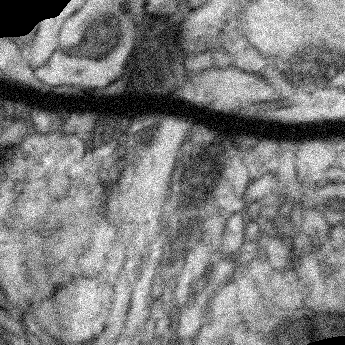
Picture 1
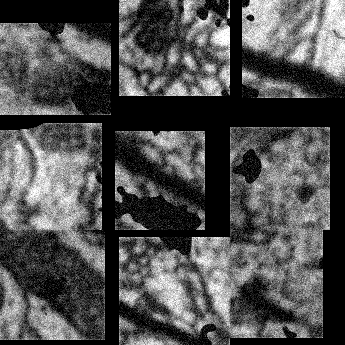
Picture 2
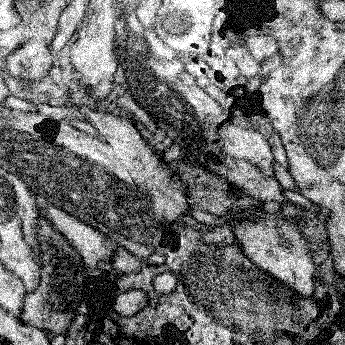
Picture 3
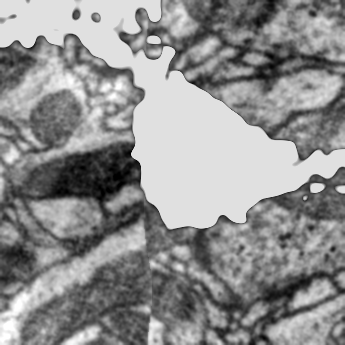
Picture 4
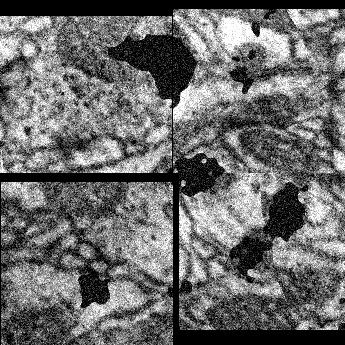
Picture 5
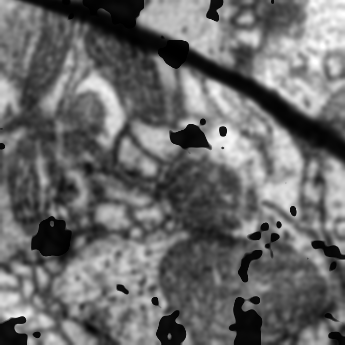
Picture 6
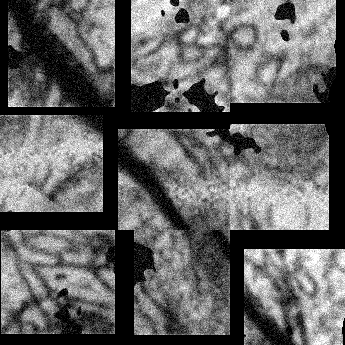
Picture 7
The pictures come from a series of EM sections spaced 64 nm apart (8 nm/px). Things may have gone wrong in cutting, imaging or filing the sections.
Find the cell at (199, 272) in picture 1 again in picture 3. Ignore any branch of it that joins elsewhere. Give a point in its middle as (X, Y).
(236, 141)

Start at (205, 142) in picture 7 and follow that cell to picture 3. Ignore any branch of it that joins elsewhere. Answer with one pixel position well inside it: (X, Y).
(263, 47)

